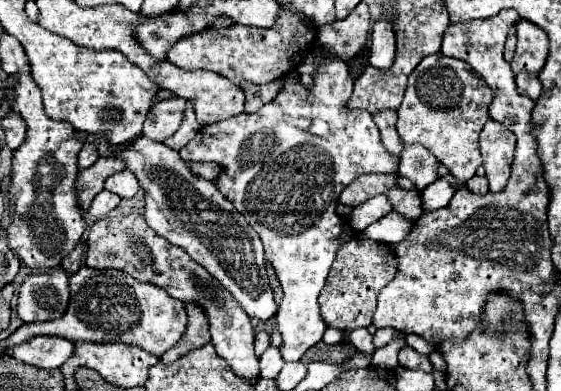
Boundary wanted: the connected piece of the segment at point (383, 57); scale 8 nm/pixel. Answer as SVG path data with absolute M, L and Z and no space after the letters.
M379 19L373 25L371 43L371 65L381 71L387 71L395 59L395 31L387 19Z

